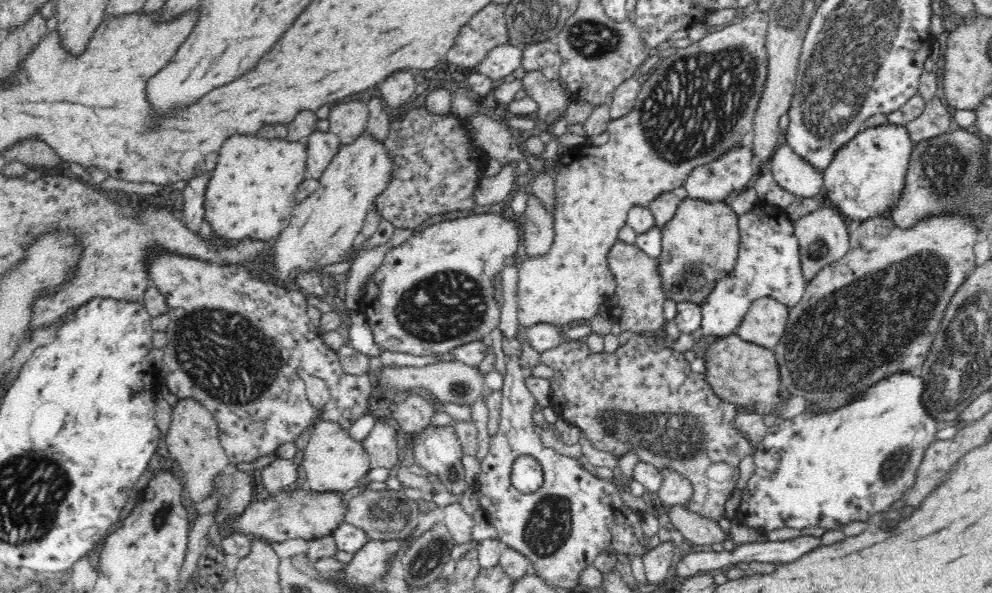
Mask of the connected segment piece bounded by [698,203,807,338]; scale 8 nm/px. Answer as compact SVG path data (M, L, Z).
M759 203L746 214L738 215L739 255L730 274L716 283L716 288L701 307L700 338L724 337L736 332L750 305L764 297L774 298L792 307L803 298L807 280L801 270L799 240L794 225L781 208Z

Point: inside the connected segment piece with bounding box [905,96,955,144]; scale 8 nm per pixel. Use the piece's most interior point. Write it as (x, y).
(935, 120)

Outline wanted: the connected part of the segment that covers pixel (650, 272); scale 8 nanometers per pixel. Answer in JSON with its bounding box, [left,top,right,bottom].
[605,240,667,333]

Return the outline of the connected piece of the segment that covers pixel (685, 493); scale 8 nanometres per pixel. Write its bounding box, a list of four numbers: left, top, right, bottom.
[657,468,693,507]

